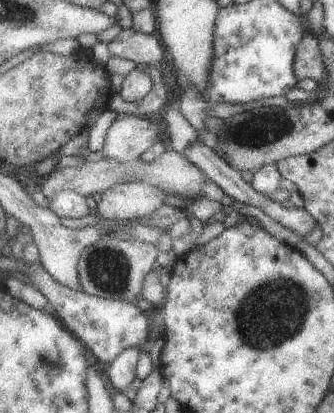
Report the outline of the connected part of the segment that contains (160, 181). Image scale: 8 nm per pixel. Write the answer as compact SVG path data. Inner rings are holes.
M174 150L171 151L163 151L161 154L158 154L158 157L156 157L156 159L153 159L152 161L149 162L145 162L142 161L140 159L136 159L136 160L130 160L127 162L115 162L114 160L109 160L109 159L102 159L102 160L98 160L95 162L84 162L83 164L78 164L77 166L70 166L70 167L63 167L57 170L52 169L43 179L37 181L37 192L42 194L46 199L47 199L47 207L48 207L48 200L53 196L53 194L55 192L59 192L59 191L69 191L69 192L74 192L77 193L78 195L81 196L87 196L93 192L103 192L105 189L108 189L108 187L113 186L116 183L120 183L120 182L142 182L142 183L147 183L150 184L151 186L157 187L160 191L163 191L166 195L169 196L174 196L174 195L181 195L184 198L190 196L192 197L192 195L197 195L197 197L201 197L200 193L201 193L201 187L202 184L204 184L204 181L208 181L208 179L205 177L205 175L195 166L192 165L188 160L184 159L184 157L182 157L182 154L179 154L177 152L175 152Z

